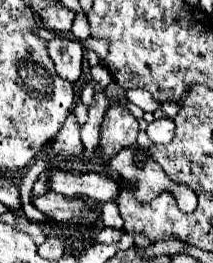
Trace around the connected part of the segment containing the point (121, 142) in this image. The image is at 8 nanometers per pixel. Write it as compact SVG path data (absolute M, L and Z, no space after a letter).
M110 104L100 124L100 150L102 162L108 174L108 160L116 156L124 146L134 144L138 138L138 120L124 104Z

